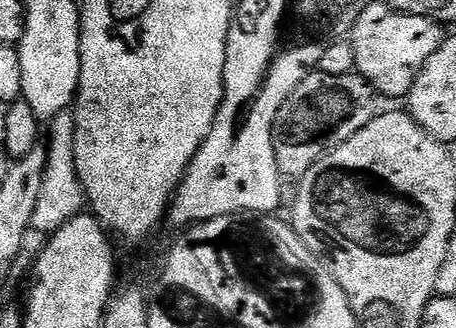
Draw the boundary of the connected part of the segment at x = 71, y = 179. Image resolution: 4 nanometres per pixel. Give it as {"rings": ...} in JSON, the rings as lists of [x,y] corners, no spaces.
{"rings":[[[71,110],[63,111],[53,118],[47,128],[46,135],[50,137],[46,141],[47,161],[46,171],[43,173],[42,197],[38,199],[37,208],[34,209],[32,228],[38,233],[51,235],[70,222],[74,216],[81,214],[86,200],[81,189],[81,183],[76,173],[74,161],[74,145],[76,139],[76,119]]]}

